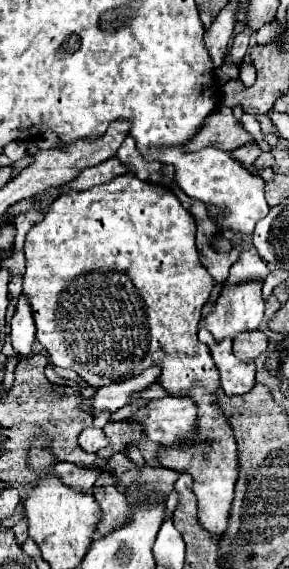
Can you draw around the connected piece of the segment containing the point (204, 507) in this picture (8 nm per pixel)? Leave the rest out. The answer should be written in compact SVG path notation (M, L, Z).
M133 173L119 175L87 191L67 191L57 197L45 219L27 233L27 267L21 293L33 311L37 341L47 349L53 365L73 369L87 385L103 387L107 383L121 383L159 363L159 383L171 395L195 395L199 403L199 447L161 449L159 461L167 469L193 475L193 491L199 501L199 523L213 535L221 535L227 527L237 481L237 459L231 427L227 427L223 415L215 411L219 373L209 347L197 339L201 311L211 297L215 281L199 261L195 229L193 215L179 203L169 187L141 181Z

